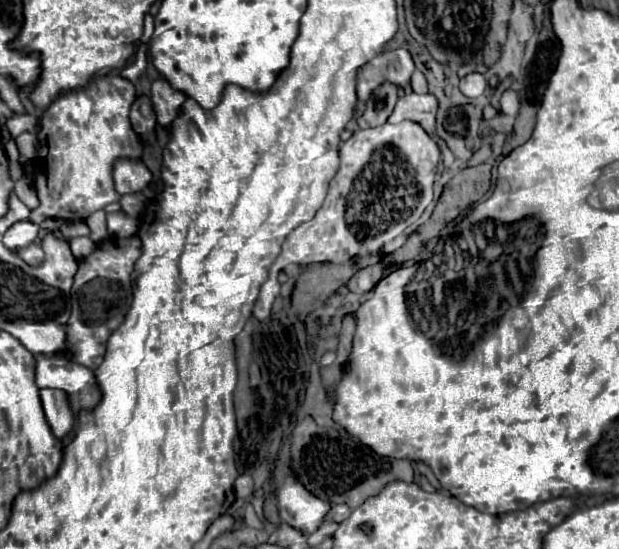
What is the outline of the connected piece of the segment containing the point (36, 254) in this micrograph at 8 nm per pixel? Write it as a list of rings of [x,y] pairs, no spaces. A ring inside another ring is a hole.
[[[32,242],[26,250],[22,250],[22,254],[18,254],[26,264],[30,264],[30,266],[40,266],[42,264],[42,260],[44,260],[44,252],[42,252],[42,248],[36,244],[36,242]]]

